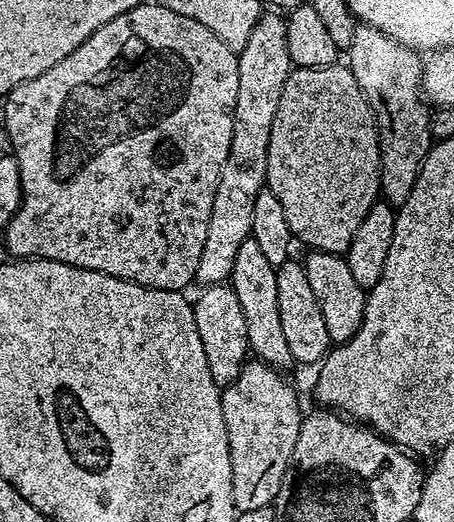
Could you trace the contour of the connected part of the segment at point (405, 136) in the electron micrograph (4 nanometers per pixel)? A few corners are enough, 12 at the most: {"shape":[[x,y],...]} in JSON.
{"shape":[[358,25],[347,66],[377,126],[380,198],[411,197],[431,146],[423,59]]}

